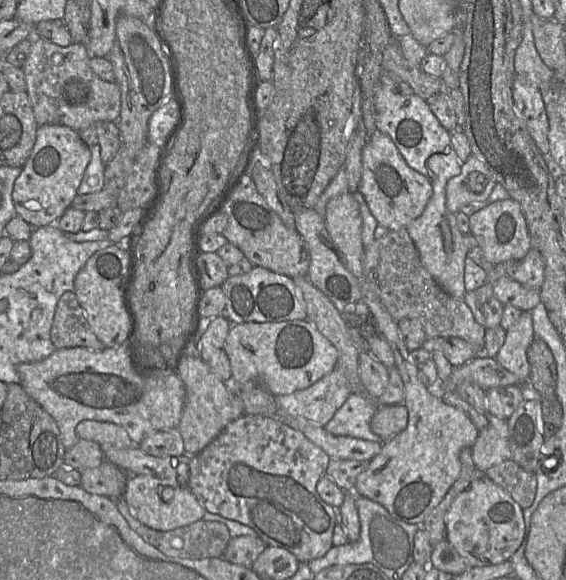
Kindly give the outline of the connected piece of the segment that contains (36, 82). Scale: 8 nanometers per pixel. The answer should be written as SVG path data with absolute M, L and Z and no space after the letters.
M49 40L32 41L30 54L23 65L27 94L36 122L41 125L63 125L82 131L97 121L117 123L121 111L121 91L117 83L98 77L90 67L90 54L85 44L61 47Z

